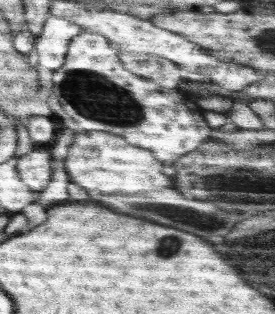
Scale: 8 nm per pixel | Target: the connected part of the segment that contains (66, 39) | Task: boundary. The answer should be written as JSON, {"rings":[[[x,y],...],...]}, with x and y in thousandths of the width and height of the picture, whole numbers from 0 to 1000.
{"rings":[[[185,64],[178,76],[164,76],[142,121],[145,143],[116,166],[131,204],[189,226],[222,217],[255,127],[298,99],[280,76],[251,64],[229,64],[229,76],[200,76]]]}

